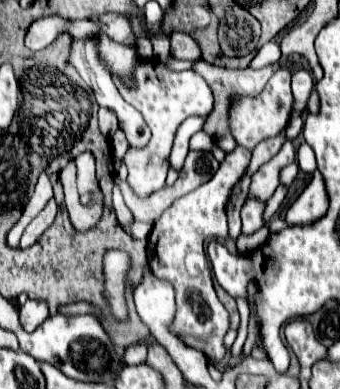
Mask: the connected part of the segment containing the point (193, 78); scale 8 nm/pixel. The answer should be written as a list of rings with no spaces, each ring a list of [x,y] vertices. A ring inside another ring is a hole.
[[[141,61],[135,69],[135,87],[125,87],[117,77],[113,77],[115,85],[119,87],[123,99],[131,103],[149,125],[153,137],[147,147],[143,149],[129,149],[125,155],[125,165],[129,169],[127,183],[137,197],[151,195],[165,187],[167,169],[169,169],[169,151],[173,145],[173,137],[177,127],[191,115],[205,115],[213,109],[213,95],[205,79],[193,71],[169,71],[159,61]]]

